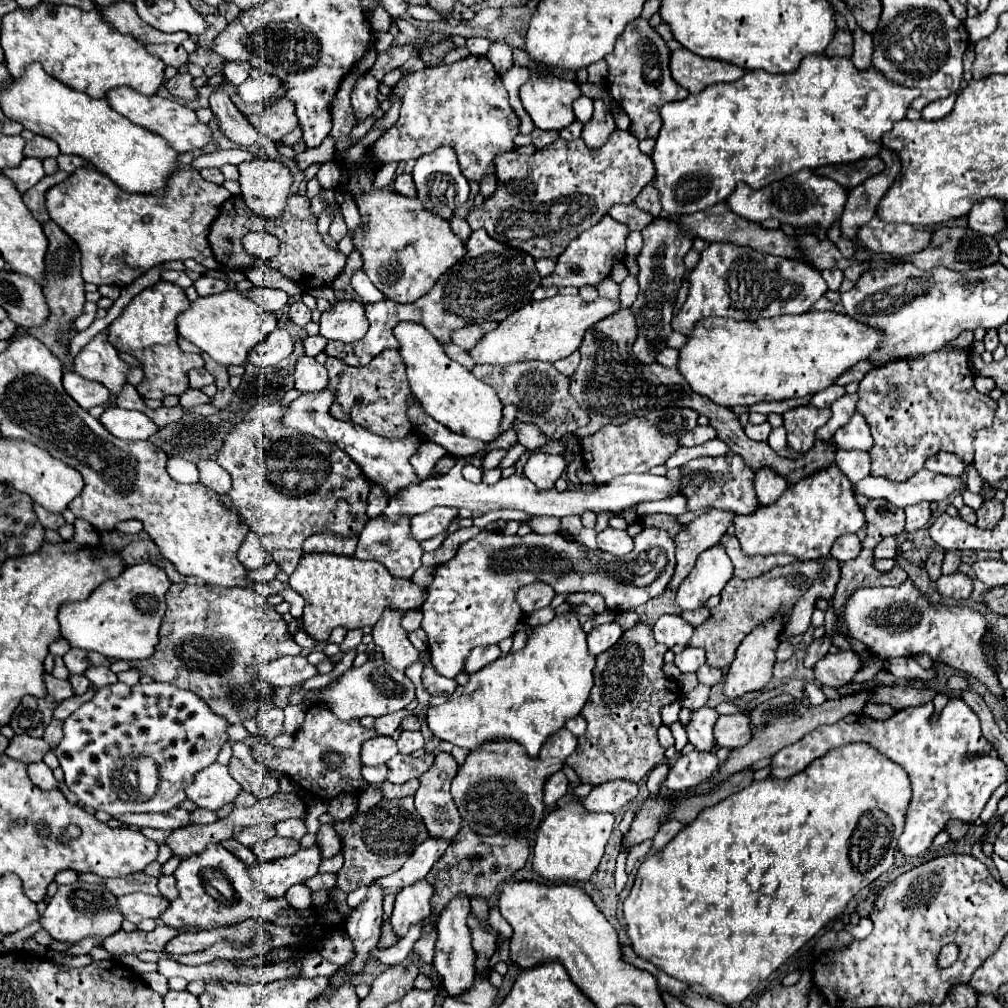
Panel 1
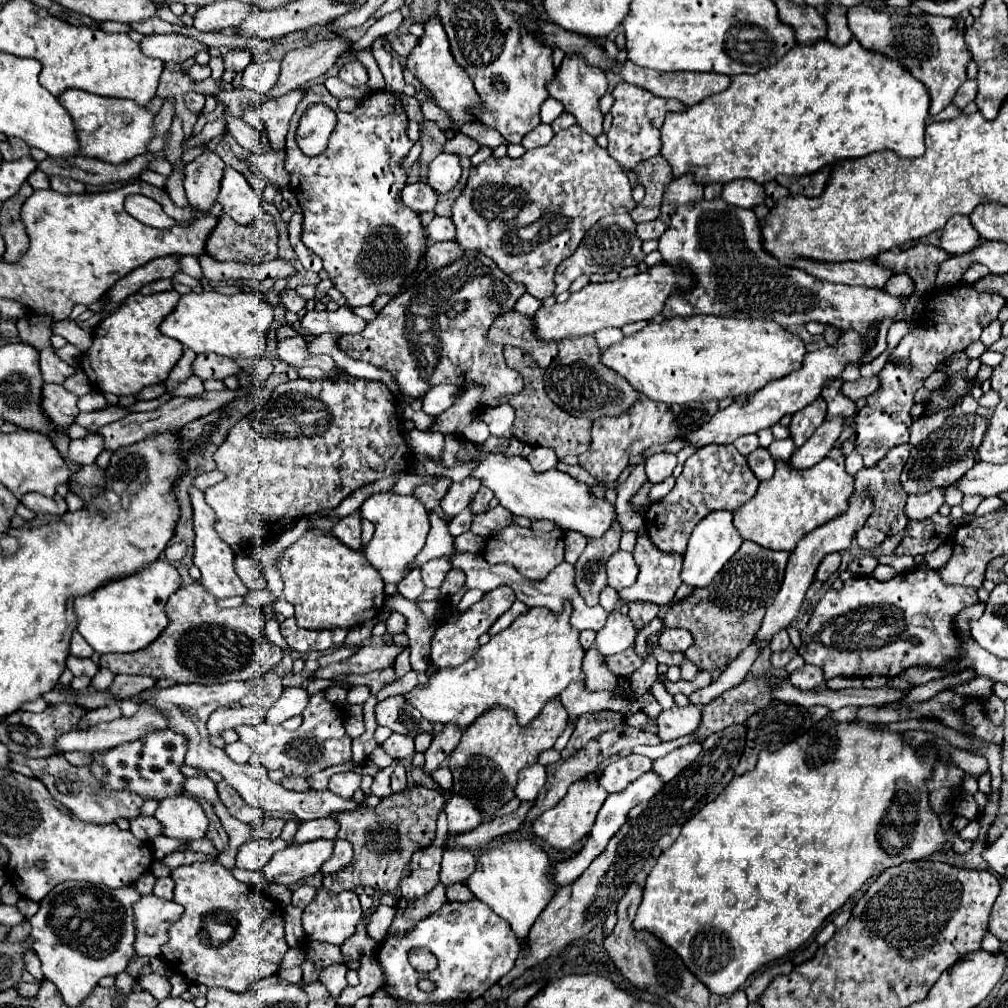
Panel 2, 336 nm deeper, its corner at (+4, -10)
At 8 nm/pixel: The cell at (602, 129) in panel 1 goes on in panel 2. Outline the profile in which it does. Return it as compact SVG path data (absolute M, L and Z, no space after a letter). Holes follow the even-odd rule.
M565 54L561 66L555 70L555 76L547 82L547 90L555 100L563 104L565 112L575 116L577 124L587 134L597 138L603 132L603 112L599 110L599 100L607 94L607 76L603 68L587 64L581 54Z

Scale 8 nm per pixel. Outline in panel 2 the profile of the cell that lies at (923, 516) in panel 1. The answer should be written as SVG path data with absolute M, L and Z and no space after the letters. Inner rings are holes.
M933 488L931 492L909 496L905 512L907 512L909 520L923 520L923 518L935 514L943 502L945 502L943 492L939 488Z

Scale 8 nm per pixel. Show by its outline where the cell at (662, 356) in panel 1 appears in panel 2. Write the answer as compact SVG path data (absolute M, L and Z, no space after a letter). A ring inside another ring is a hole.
M603 328L603 330L595 332L593 336L597 340L597 346L603 350L603 348L609 348L611 344L619 342L623 338L623 332L621 332L621 328Z

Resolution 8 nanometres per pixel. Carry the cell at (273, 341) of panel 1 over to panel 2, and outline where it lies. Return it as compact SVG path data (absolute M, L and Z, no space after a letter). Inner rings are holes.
M197 354L193 360L193 376L201 380L223 380L231 374L239 372L239 366L235 360L225 358L225 356L215 356L215 354Z

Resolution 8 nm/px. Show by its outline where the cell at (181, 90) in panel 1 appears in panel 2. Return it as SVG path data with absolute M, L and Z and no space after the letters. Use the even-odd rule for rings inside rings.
M189 92L189 94L185 96L185 104L187 104L187 108L189 108L191 112L201 114L201 110L203 110L203 106L205 106L205 96L199 94L199 92Z

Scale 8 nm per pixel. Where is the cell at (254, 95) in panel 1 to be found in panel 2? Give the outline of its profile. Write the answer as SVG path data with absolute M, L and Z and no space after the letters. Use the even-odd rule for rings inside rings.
M267 60L267 62L251 62L243 70L243 86L255 90L257 94L267 94L279 78L279 66L281 62L277 60Z

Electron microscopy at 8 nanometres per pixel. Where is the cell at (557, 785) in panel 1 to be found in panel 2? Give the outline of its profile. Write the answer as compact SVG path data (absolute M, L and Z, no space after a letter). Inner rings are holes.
M539 762L523 768L523 772L519 772L519 780L517 780L515 788L513 788L515 796L519 800L535 800L539 790L545 784L545 778L547 778L547 770Z

